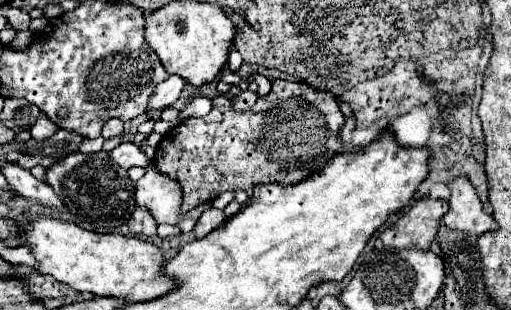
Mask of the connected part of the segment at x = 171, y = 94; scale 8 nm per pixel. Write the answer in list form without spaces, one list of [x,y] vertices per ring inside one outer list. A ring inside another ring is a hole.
[[[169,75],[161,85],[155,87],[155,91],[147,103],[147,111],[159,111],[159,109],[171,107],[179,99],[183,85],[185,85],[185,81],[181,81],[181,77]]]

